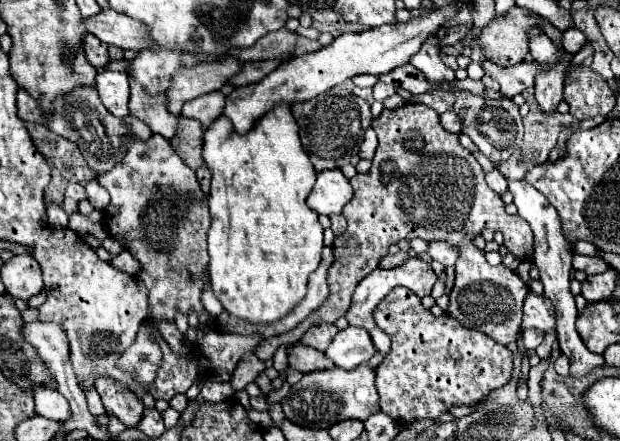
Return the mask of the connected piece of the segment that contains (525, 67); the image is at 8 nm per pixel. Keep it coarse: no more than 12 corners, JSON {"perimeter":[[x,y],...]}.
{"perimeter":[[522,61],[510,67],[480,65],[500,83],[508,99],[534,87],[536,75],[550,65]]}

